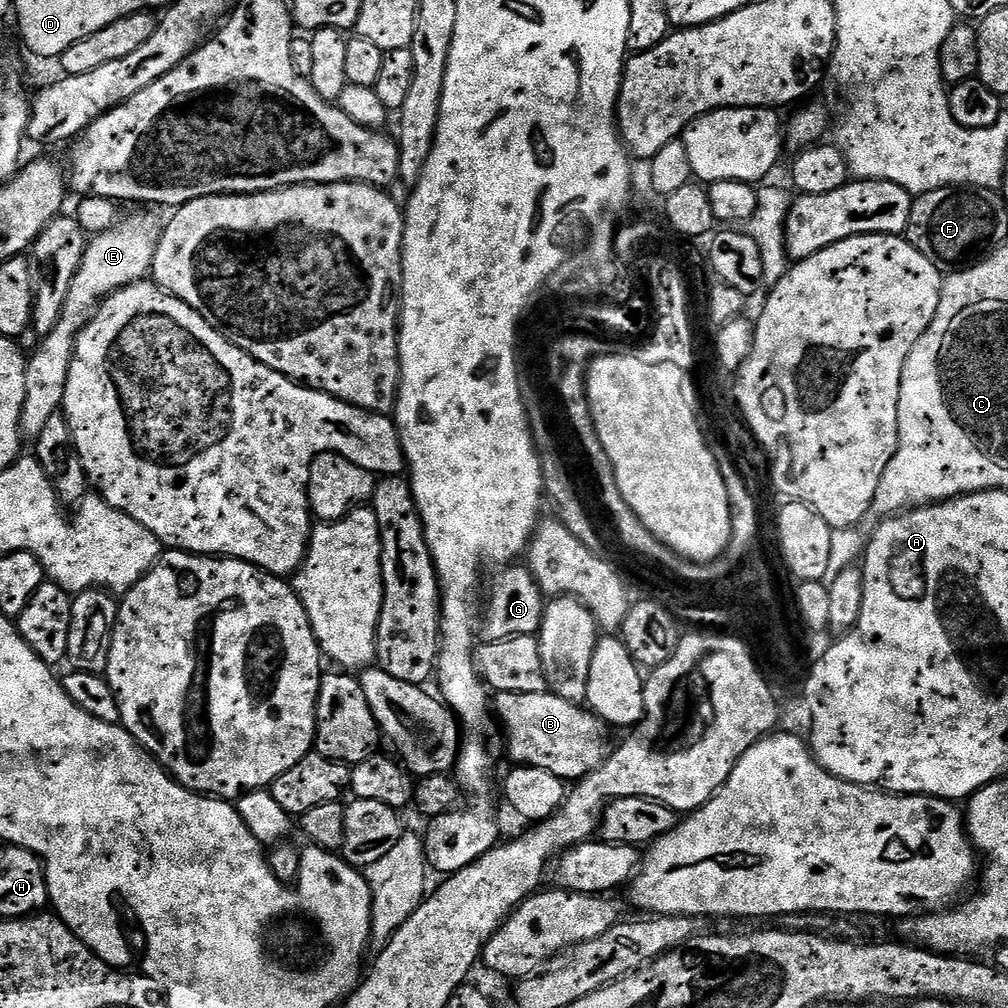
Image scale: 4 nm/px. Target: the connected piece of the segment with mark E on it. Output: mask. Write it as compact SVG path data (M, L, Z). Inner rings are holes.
M136 210L129 220L121 219L117 228L111 228L89 239L79 272L74 276L74 282L70 284L70 294L66 296L59 322L50 335L43 337L40 342L40 352L27 357L26 402L21 420L25 437L39 437L46 422L50 422L50 418L61 411L70 364L76 349L76 335L87 326L99 308L101 300L117 292L119 288L137 284L151 273L162 231L162 220L152 212L155 211Z

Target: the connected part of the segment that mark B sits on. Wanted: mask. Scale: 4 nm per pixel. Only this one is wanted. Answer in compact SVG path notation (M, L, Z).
M550 690L538 694L499 693L494 700L494 712L499 723L504 723L508 752L517 765L550 770L559 780L579 782L606 759L606 728L600 717L579 703L558 698Z

